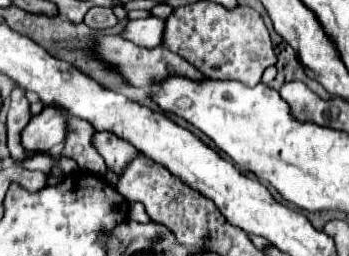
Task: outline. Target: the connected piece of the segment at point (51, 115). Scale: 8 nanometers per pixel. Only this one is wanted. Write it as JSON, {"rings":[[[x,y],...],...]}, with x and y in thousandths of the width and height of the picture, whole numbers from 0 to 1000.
{"rings":[[[129,414],[60,516],[60,570],[77,594],[140,594],[186,539],[186,453],[158,414]]]}

